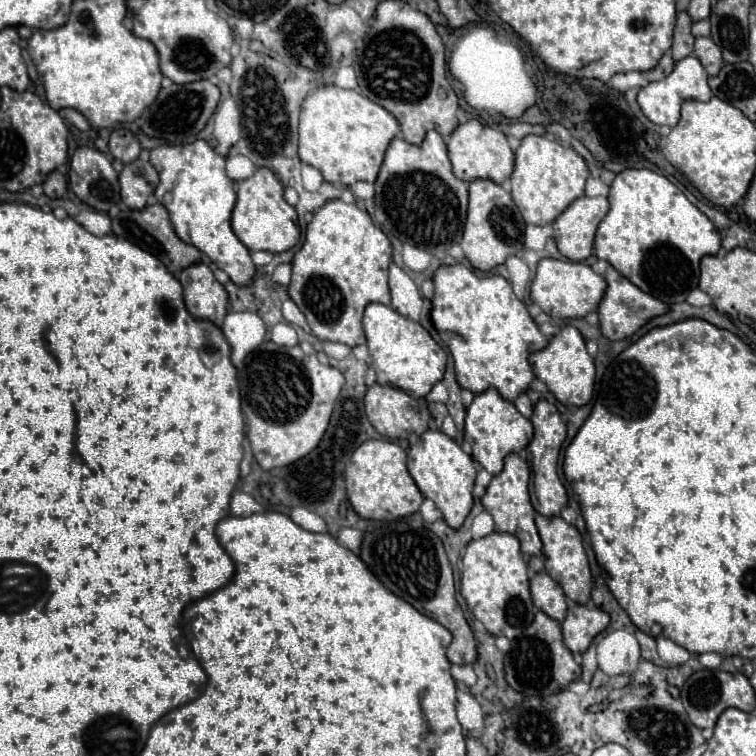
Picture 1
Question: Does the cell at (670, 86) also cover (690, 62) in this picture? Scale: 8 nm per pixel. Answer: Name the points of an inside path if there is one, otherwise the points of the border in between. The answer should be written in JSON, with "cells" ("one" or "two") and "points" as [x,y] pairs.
{"cells":"one","points":[[684,84]]}

